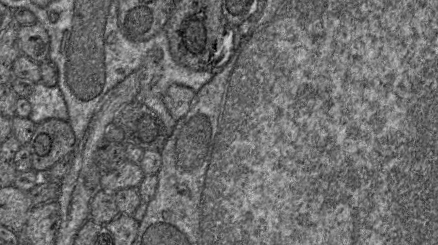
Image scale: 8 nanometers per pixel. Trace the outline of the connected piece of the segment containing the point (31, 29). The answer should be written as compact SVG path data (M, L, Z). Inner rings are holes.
M39 22L20 25L18 39L21 53L38 64L49 60L50 37L46 29Z

